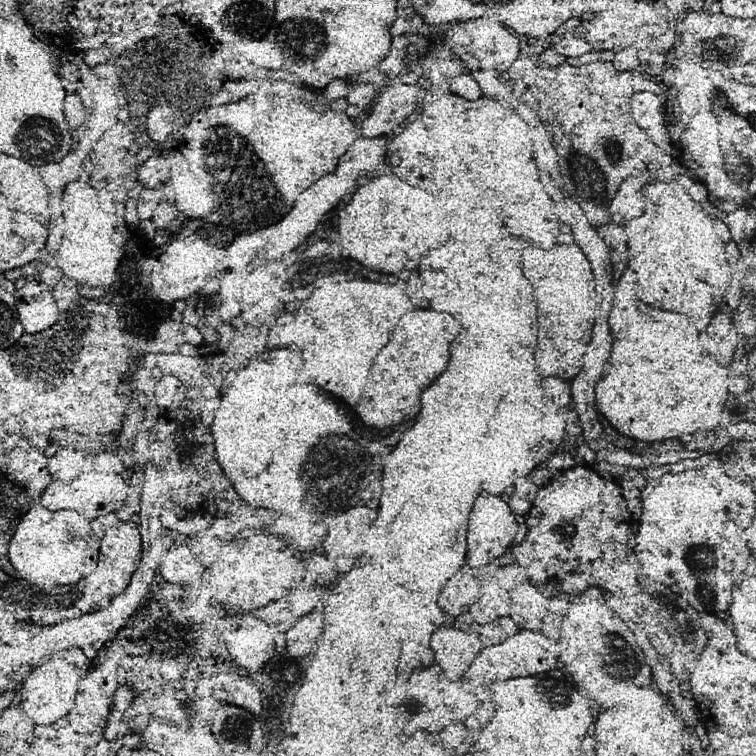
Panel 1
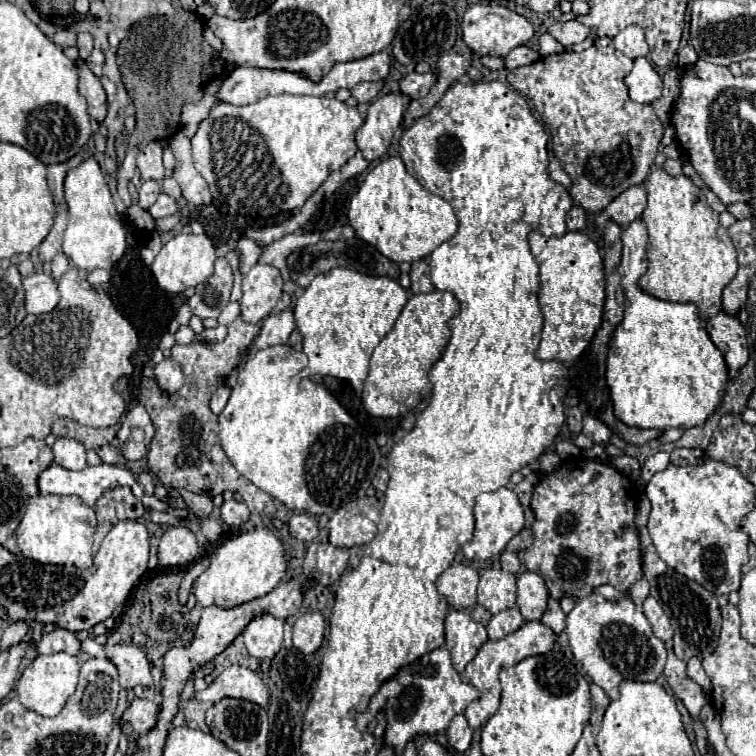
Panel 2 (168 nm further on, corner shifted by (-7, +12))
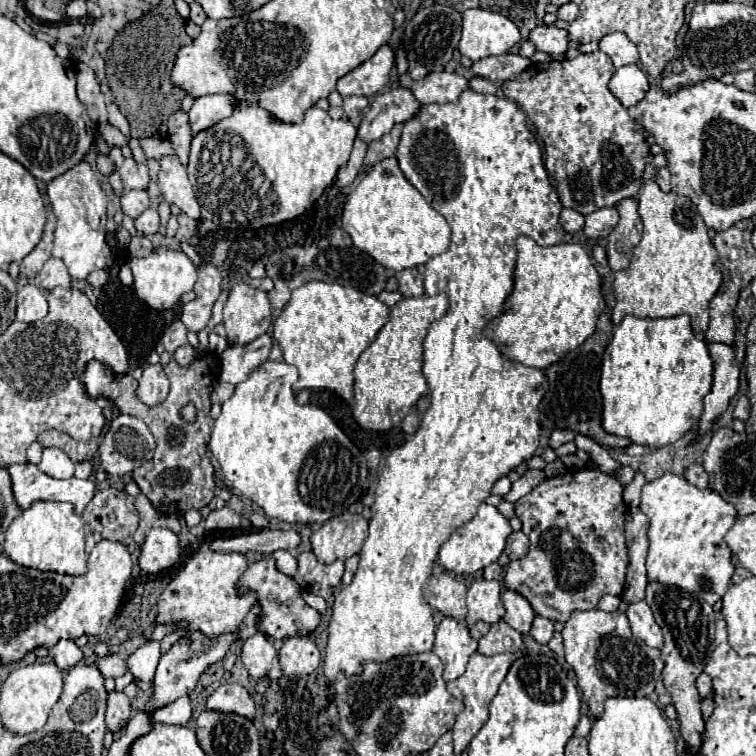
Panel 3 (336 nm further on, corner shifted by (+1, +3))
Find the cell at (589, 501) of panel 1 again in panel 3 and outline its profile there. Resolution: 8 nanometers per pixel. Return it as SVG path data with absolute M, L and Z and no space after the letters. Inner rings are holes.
M582 469L550 477L516 501L516 517L522 521L522 531L530 539L530 551L524 559L510 561L504 575L504 585L524 595L536 615L564 623L576 609L594 609L598 599L606 593L622 595L628 569L628 549L624 537L626 505L622 499L622 489L622 483L612 475L606 475L600 469Z

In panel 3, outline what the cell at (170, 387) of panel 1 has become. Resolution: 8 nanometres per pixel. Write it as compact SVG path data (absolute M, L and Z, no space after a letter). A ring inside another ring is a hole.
M148 365L144 367L144 375L138 381L138 397L146 405L158 405L168 397L170 381L162 369L162 365Z

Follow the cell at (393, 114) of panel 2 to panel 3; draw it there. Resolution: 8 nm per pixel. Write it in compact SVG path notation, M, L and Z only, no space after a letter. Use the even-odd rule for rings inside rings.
M404 87L390 89L378 95L370 103L358 127L358 139L362 139L364 143L378 141L382 135L390 133L390 129L396 123L404 123L412 119L418 113L418 109L420 109L420 103L412 97L410 89L404 89Z

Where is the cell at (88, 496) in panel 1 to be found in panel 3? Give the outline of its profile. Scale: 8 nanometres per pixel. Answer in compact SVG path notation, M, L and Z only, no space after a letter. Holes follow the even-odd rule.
M32 463L8 465L8 471L12 477L12 491L20 509L28 509L36 501L68 501L74 505L76 513L82 515L88 501L96 493L94 479L54 479L42 473Z

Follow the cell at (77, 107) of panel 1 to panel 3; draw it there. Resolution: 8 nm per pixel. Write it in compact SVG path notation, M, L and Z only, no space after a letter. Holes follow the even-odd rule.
M78 63L76 77L78 77L78 99L82 101L82 105L86 105L88 117L94 123L104 125L106 123L106 103L100 91L100 85L94 77L94 71L88 65Z

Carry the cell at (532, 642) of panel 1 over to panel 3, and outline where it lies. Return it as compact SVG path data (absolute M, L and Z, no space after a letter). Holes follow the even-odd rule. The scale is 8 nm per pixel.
M516 651L516 653L500 653L500 655L492 655L492 657L486 657L486 655L480 655L480 653L474 653L466 665L466 671L462 677L458 677L456 681L450 681L448 683L448 691L462 699L464 701L464 711L458 713L456 717L456 723L454 723L454 729L452 729L452 735L454 735L454 749L456 749L456 755L460 755L472 741L472 737L480 731L480 727L488 721L488 707L490 707L490 701L492 697L498 693L498 687L500 683L504 681L510 665L522 657L524 651Z

